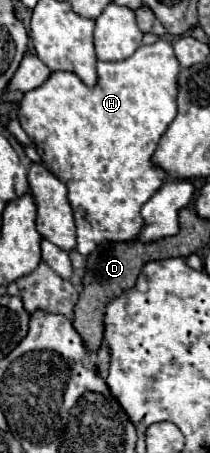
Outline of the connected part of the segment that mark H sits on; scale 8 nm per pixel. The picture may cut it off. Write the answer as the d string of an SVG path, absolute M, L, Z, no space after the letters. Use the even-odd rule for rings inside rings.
M158 39L152 45L142 45L130 59L124 59L124 61L98 61L98 83L94 87L90 87L90 89L86 89L86 85L74 73L56 71L56 73L50 75L50 79L42 87L24 93L24 99L22 99L22 105L20 105L20 111L18 111L18 121L20 121L22 129L34 139L36 151L42 157L44 167L50 173L54 173L60 181L64 181L66 187L68 187L68 201L70 201L70 205L74 209L74 219L76 219L76 227L78 227L78 245L76 245L78 253L88 255L102 241L134 241L140 235L140 231L144 229L144 219L140 215L140 209L162 187L162 183L166 179L166 171L152 161L152 155L154 155L154 151L158 147L158 141L160 141L162 133L166 131L166 127L172 123L172 119L178 113L178 105L176 105L178 73L180 73L180 65L178 65L178 59L174 55L172 43L166 41L166 39Z

